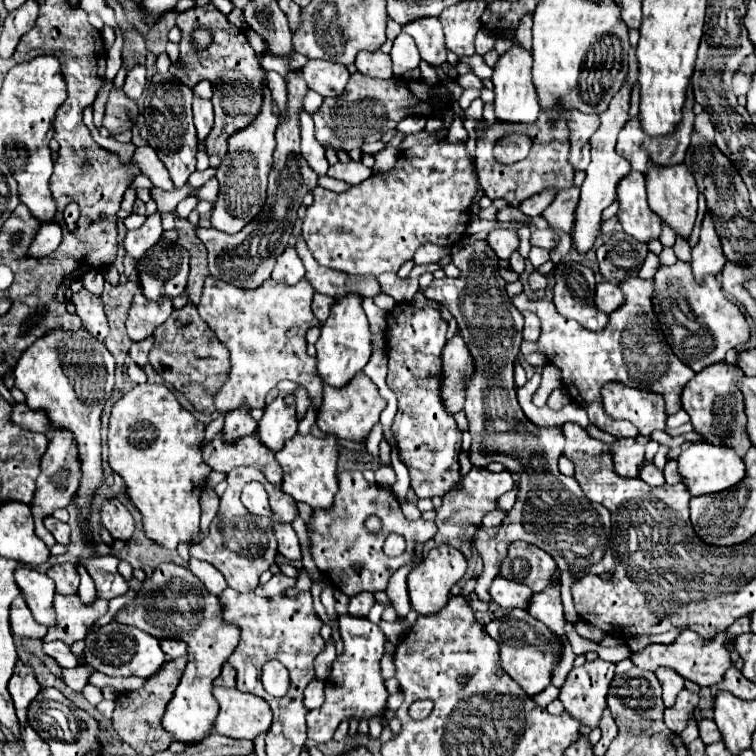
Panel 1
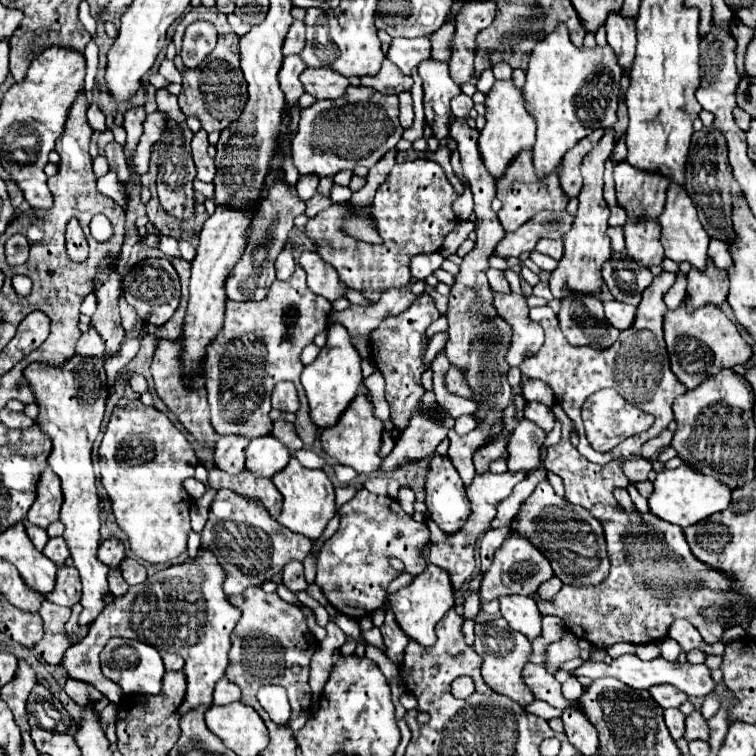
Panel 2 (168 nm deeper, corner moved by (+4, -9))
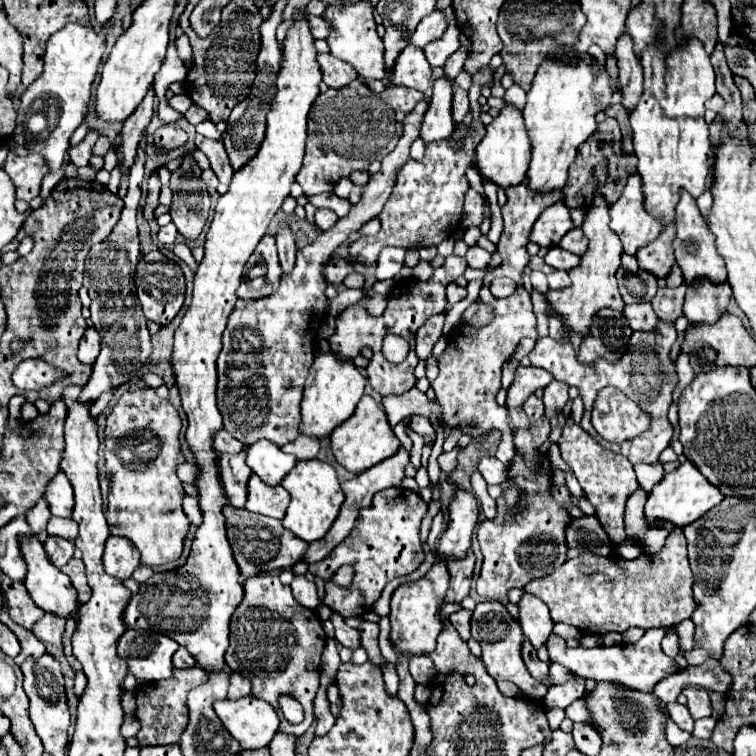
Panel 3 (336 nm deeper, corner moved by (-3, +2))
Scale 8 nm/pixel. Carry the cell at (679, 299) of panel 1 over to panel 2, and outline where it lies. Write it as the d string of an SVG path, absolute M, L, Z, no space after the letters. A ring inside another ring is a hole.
M685 301L675 311L667 311L665 315L665 343L671 359L673 375L687 387L695 389L707 377L717 375L721 369L733 369L735 365L743 365L751 357L751 347L739 335L735 323L731 323L725 313L707 305L697 309L695 313L687 313Z

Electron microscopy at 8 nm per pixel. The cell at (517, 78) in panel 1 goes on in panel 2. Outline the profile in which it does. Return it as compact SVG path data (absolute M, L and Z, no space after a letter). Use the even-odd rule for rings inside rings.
M495 81L491 93L487 95L485 101L487 107L487 123L481 129L477 147L479 147L479 155L483 165L487 167L489 175L493 175L495 179L501 179L509 167L509 163L521 153L533 147L533 139L535 139L535 123L533 117L529 117L529 113L525 111L525 103L523 103L523 95L521 91L513 85L513 81Z

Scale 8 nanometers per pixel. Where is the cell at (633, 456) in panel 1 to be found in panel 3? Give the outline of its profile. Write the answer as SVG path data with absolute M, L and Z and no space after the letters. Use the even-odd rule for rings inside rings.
M638 488L634 490L630 496L628 496L628 502L626 502L626 514L624 514L624 522L626 522L626 534L628 538L634 538L634 540L640 540L646 530L648 530L648 524L644 522L644 504L646 504L646 498L648 494Z

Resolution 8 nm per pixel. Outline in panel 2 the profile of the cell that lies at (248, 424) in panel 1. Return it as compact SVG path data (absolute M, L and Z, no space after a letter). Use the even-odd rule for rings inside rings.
M223 435L217 441L213 459L215 459L215 467L229 473L229 475L237 475L243 471L243 463L245 463L245 447L249 445L249 439L241 437L241 435Z

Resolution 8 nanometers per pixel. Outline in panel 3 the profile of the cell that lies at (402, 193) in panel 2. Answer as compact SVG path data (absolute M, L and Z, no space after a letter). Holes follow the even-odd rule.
M472 122L472 130L466 138L464 150L454 152L446 140L426 144L426 152L422 160L412 160L398 170L394 190L380 212L382 230L374 236L360 236L358 242L350 244L350 260L362 266L376 266L378 254L386 246L404 248L404 250L420 250L426 246L438 246L442 240L450 238L460 228L464 194L468 190L468 180L464 176L470 166L472 154L480 138L484 136L484 124Z

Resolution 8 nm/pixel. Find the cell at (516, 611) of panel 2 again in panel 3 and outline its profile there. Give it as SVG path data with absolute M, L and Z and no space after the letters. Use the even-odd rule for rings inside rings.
M524 592L518 602L518 610L520 610L520 626L526 638L532 642L534 648L540 648L548 640L554 626L552 618L548 616L548 606L540 598Z

